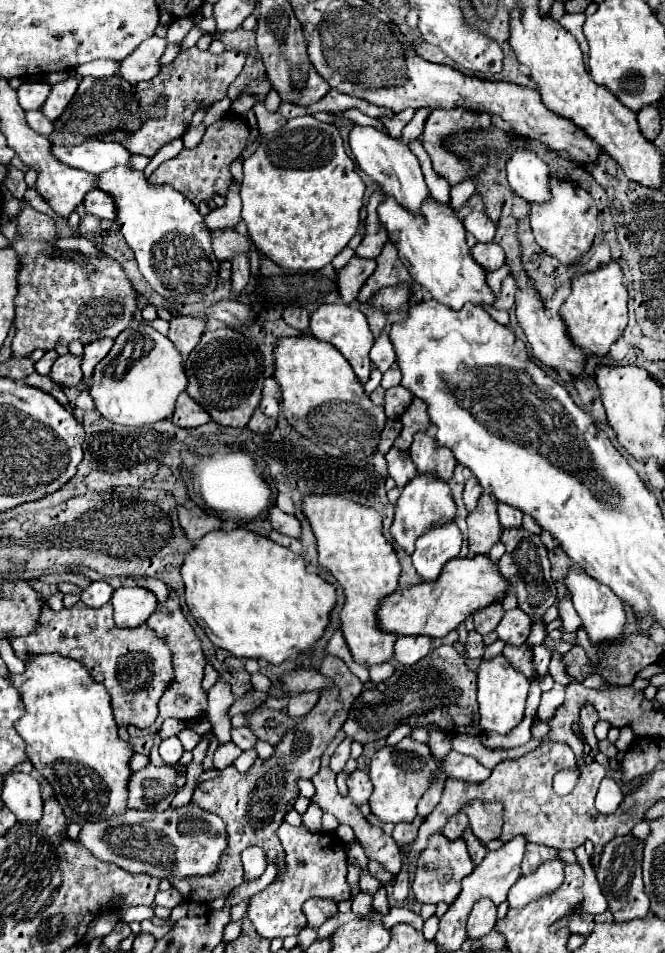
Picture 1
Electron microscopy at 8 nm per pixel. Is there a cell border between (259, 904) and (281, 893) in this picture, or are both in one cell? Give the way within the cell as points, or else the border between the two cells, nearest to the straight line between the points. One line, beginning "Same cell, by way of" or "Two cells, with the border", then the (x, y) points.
Same cell, by way of (270, 905)

